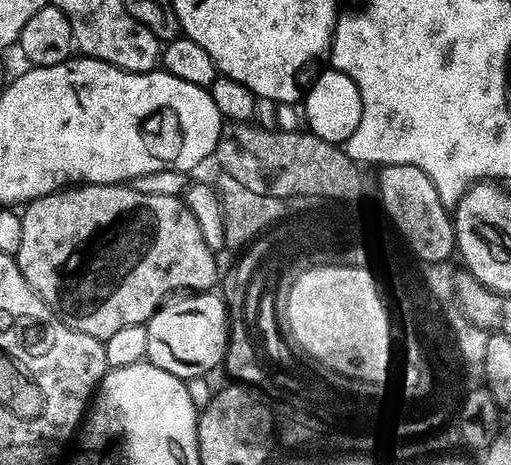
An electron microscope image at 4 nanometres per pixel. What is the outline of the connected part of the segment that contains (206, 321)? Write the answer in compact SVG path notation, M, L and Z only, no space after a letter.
M198 292L183 294L187 296L164 303L146 323L149 334L147 360L185 382L191 382L194 376L203 376L213 371L218 364L220 367L227 354L229 321L222 295Z

